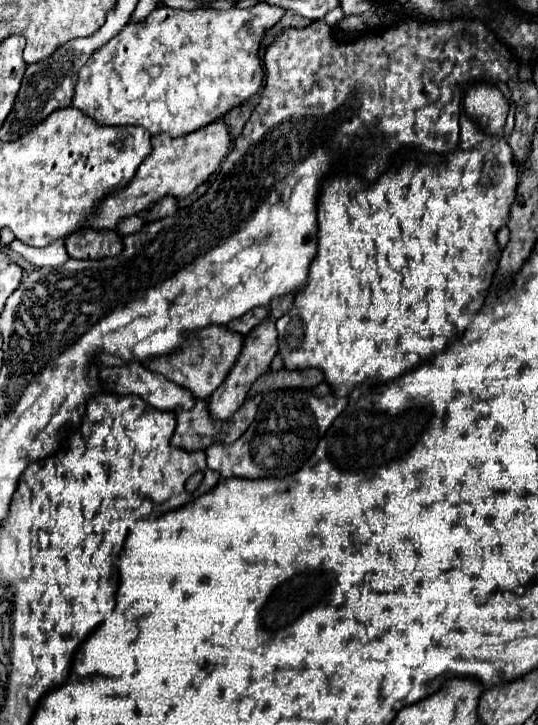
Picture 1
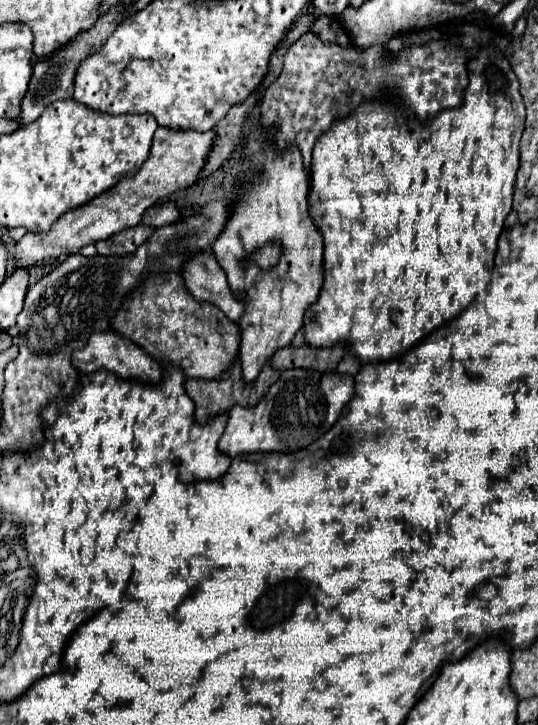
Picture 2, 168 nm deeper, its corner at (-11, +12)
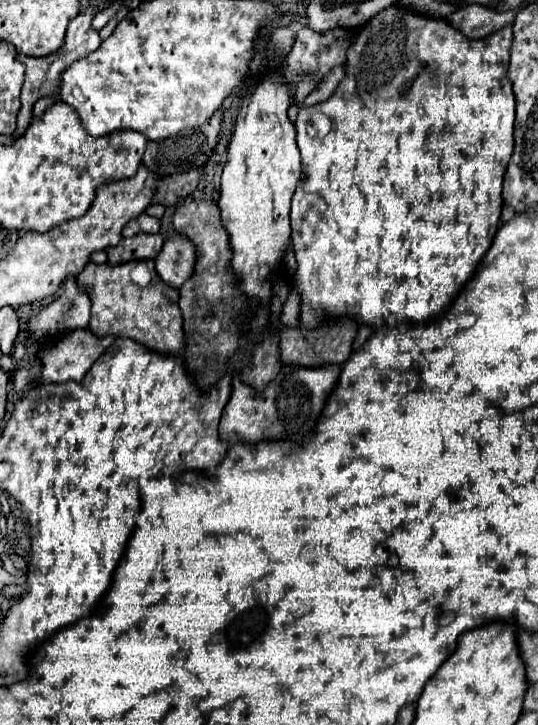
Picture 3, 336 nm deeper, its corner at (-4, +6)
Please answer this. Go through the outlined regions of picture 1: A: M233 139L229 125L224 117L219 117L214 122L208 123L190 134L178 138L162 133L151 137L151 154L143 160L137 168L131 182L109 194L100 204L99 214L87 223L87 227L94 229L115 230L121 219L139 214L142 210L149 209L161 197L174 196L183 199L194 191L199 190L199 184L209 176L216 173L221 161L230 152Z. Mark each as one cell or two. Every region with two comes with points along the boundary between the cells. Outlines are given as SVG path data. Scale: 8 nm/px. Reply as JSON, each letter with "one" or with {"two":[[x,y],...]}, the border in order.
{"A":"one"}

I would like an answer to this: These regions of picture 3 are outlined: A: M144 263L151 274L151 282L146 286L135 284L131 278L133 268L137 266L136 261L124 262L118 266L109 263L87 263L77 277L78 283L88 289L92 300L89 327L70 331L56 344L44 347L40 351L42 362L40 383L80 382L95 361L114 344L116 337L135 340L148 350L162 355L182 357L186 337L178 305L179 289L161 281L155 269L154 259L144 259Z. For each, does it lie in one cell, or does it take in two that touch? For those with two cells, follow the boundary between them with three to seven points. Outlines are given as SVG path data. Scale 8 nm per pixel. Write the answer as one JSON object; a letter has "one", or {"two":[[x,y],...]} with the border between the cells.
{"A":{"two":[[88,329],[99,336],[108,334],[116,336]]}}

